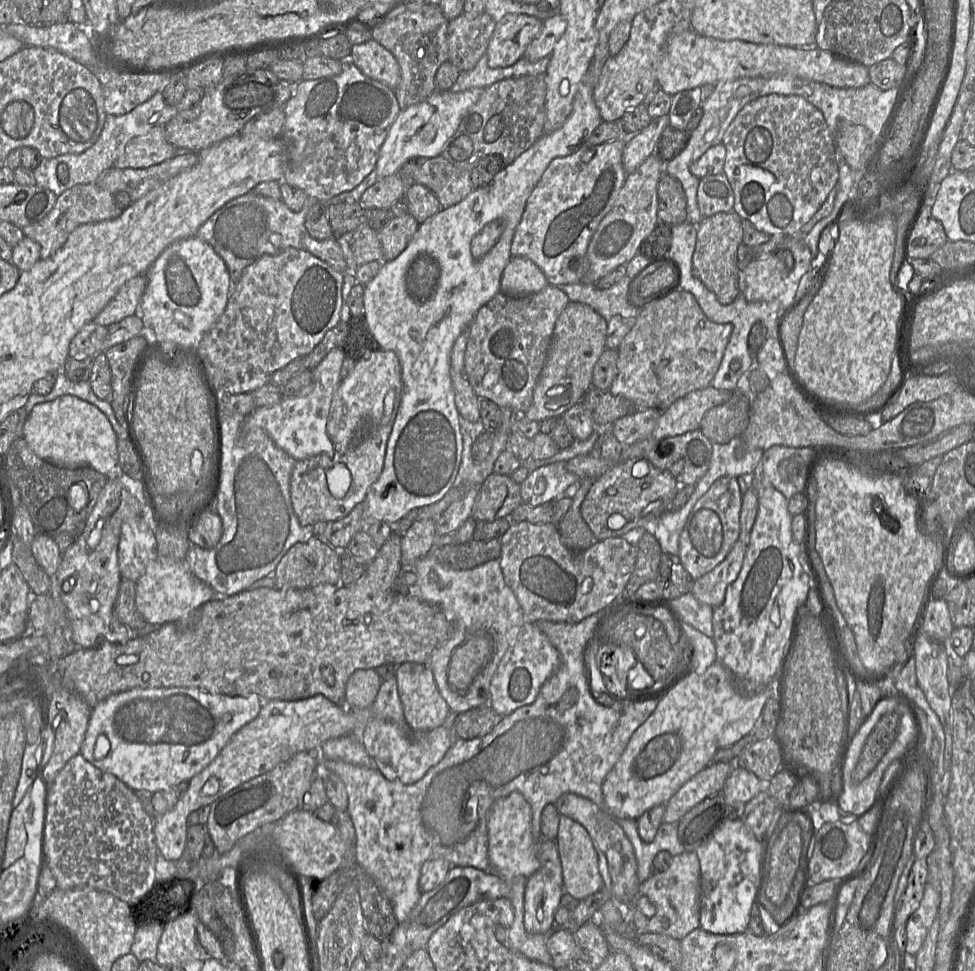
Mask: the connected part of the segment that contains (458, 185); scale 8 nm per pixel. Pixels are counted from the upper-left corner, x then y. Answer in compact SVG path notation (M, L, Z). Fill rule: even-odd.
M441 155L425 159L412 183L421 184L432 191L442 209L458 204L474 190L470 171L452 165Z

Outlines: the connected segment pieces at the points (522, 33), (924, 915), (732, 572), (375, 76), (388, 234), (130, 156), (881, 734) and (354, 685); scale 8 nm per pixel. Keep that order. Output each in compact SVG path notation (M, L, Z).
M507 14L496 23L486 51L491 68L506 68L523 58L528 45L539 35L543 21L522 14Z
M927 882L919 907L907 921L906 953L916 955L921 949L932 923L937 918L939 904L940 892L931 882Z
M738 540L721 563L695 580L691 592L698 601L712 608L723 603L727 587L742 568L746 549L747 544Z
M373 39L352 45L349 60L364 75L392 90L400 82L400 68L395 56Z
M407 213L393 217L385 227L377 231L383 251L382 262L397 258L417 232L419 225L412 215Z
M157 126L147 134L130 140L113 167L117 169L148 168L174 158L176 149L166 139L164 126Z
M897 712L884 714L867 737L860 758L852 773L854 783L860 783L877 766L896 739L901 723Z
M375 669L356 670L346 683L346 705L350 708L366 708L376 699L382 683Z

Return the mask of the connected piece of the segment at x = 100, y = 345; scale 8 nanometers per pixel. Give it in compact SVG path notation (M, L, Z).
M89 322L75 335L69 345L69 357L94 358L104 350L104 341L107 338L106 326Z

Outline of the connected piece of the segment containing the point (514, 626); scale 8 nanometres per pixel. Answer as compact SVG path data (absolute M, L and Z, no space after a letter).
M431 553L404 565L415 566L418 576L417 584L408 587L411 596L439 606L455 624L452 636L427 662L442 697L456 713L489 705L491 679L527 622L505 581L500 561L492 560L469 570L453 570L444 567Z

